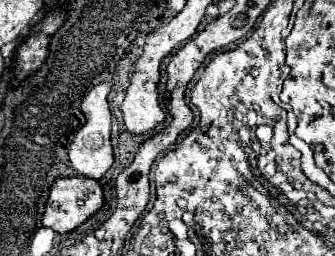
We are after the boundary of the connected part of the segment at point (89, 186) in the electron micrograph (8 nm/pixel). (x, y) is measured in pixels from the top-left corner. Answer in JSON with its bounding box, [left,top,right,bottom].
[43,177,103,233]

